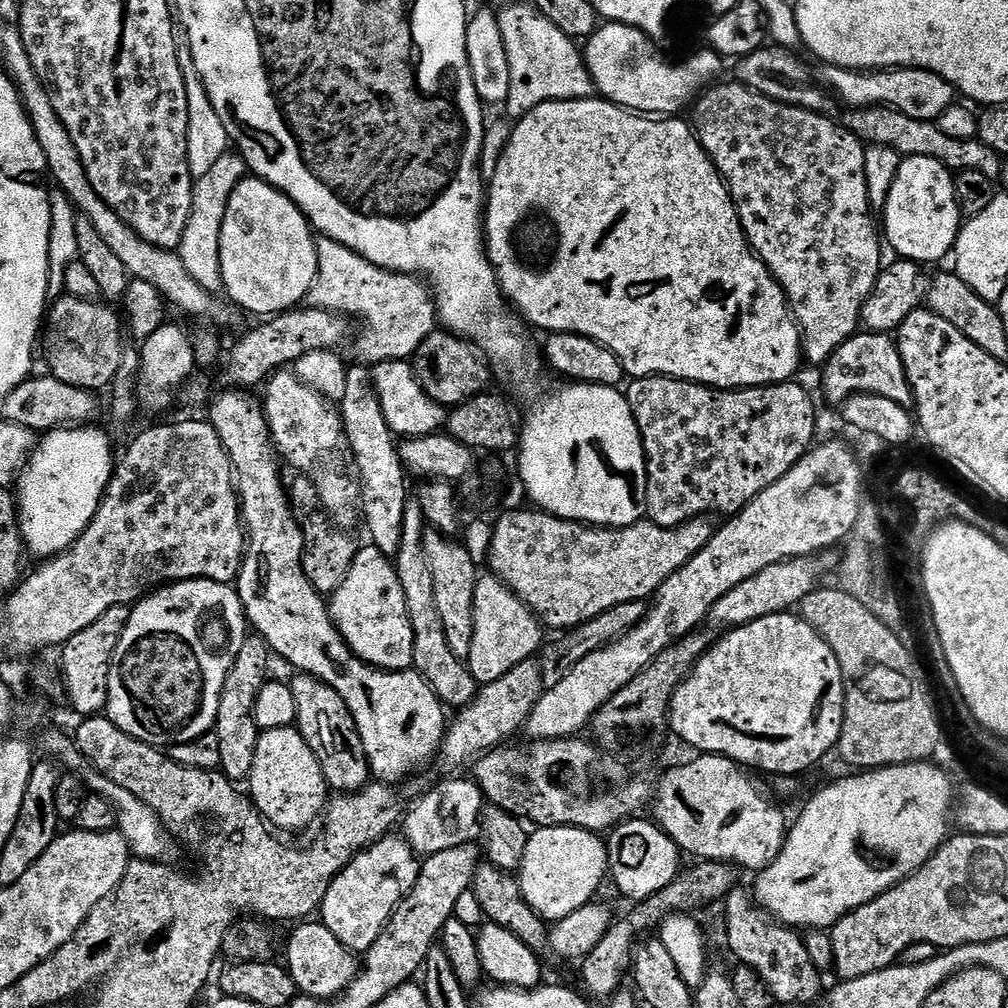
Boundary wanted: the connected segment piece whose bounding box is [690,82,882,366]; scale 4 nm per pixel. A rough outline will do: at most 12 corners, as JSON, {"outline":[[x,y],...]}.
{"outline":[[739,82],[691,127],[803,359],[882,271],[866,145]]}

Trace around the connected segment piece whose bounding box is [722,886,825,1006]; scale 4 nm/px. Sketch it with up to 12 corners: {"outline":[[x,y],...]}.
{"outline":[[743,886],[724,897],[728,948],[777,1005],[825,991],[804,936]]}

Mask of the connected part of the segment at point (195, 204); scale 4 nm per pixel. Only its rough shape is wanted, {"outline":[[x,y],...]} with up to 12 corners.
{"outline":[[229,152],[193,181],[182,266],[202,290],[224,287],[220,236],[233,190],[247,177]]}

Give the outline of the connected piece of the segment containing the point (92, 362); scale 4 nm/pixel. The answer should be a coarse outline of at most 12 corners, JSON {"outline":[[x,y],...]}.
{"outline":[[67,294],[42,352],[66,386],[111,385],[126,343],[115,307]]}

